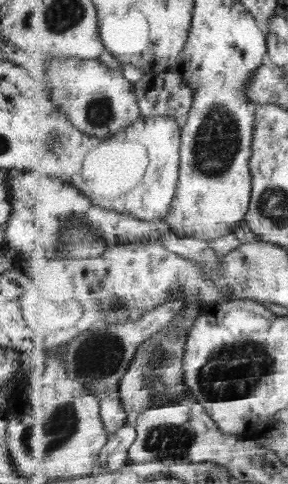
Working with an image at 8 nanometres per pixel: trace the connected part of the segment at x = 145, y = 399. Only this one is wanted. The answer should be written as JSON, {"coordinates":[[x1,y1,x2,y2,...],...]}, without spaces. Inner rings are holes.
{"coordinates":[[163,330,141,344,135,354,135,361,131,364,128,374,122,379,119,386,123,407,125,407,128,416,126,424,135,427,137,426,137,417,147,411,149,407,176,402,176,400,191,394,189,386,184,384,185,343,188,342,188,338,189,332,177,334,171,330],[180,379,182,379,182,383,176,384]]}

